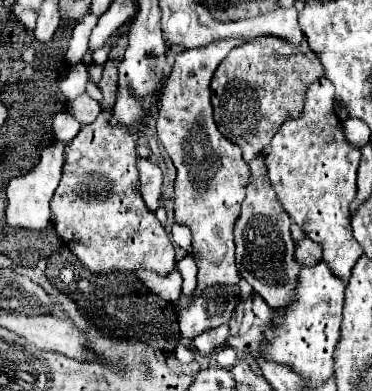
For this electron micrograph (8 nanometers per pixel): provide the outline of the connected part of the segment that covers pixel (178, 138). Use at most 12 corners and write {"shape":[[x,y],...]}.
{"shape":[[247,39],[179,53],[157,113],[193,233],[199,295],[237,285],[251,169],[213,121],[209,81]]}

